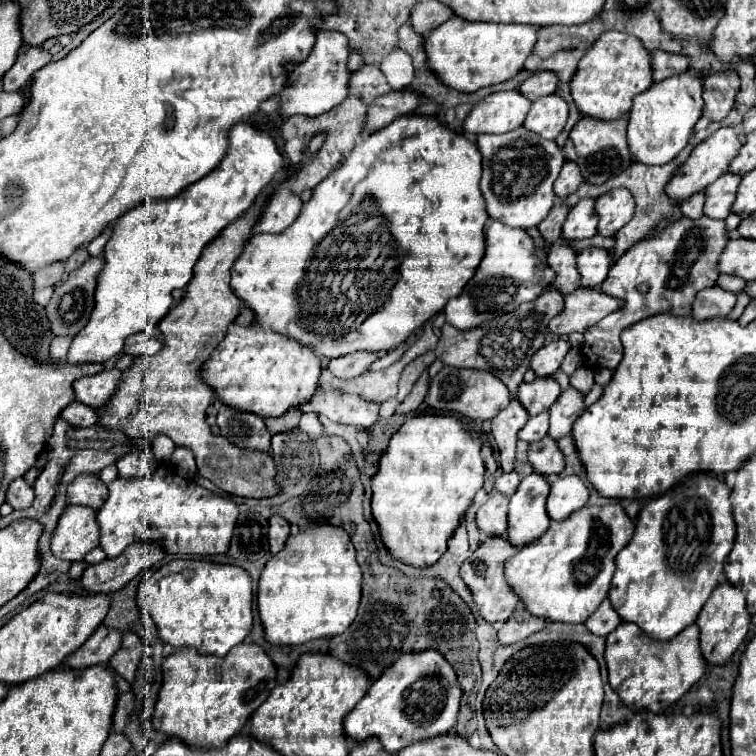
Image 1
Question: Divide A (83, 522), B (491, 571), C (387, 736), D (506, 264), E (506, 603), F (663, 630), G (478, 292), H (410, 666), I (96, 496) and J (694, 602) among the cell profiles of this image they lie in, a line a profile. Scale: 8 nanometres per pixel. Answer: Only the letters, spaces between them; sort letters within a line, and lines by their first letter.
A
B E
C H
D G
F J
I

